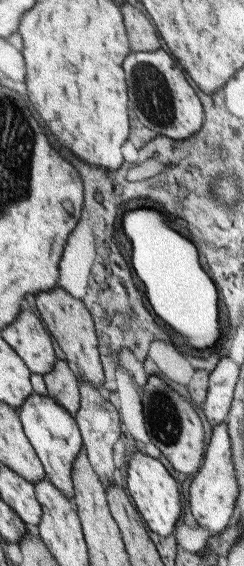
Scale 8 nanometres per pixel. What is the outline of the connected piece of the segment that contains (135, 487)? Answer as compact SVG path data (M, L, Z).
M134 452L128 460L126 489L131 493L135 506L149 525L150 531L160 537L169 537L180 517L180 493L176 489L176 481L168 475L164 466L147 454Z

